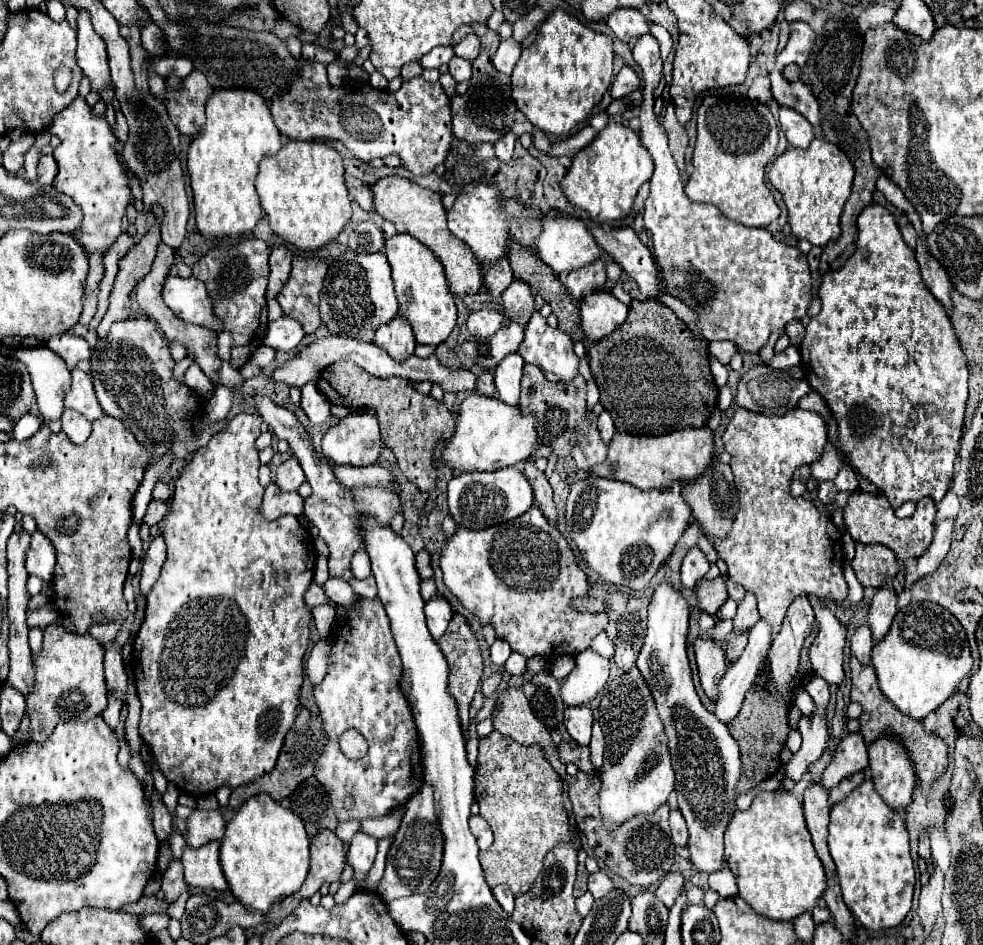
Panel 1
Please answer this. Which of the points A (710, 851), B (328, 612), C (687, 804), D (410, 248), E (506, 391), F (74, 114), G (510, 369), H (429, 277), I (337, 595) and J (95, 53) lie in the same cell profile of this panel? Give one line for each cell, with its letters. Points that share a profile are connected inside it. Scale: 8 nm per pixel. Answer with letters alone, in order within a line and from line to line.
A C
B
D H
E G
F
I
J

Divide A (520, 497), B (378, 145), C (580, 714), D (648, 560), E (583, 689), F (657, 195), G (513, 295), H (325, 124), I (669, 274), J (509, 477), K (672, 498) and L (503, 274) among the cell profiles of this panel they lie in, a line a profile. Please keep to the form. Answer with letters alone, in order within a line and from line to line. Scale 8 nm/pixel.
A J
B H
C
D K
E
F I
G
L

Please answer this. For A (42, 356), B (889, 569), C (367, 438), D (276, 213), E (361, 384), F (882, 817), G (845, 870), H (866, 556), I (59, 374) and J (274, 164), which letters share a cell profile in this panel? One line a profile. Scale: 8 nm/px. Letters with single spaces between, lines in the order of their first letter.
A I
B H
C
D J
E
F G

